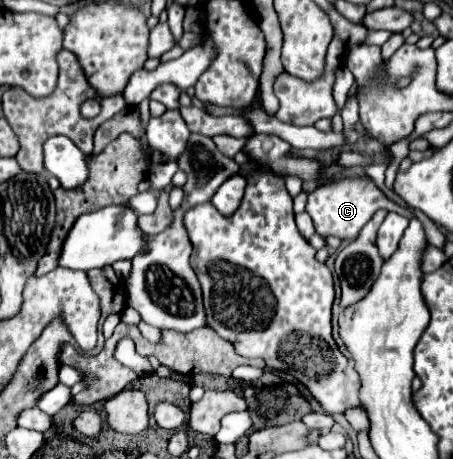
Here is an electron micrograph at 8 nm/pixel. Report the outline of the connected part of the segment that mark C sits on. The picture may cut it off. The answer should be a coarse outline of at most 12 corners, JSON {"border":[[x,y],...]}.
{"border":[[369,178],[311,192],[317,234],[353,240],[379,209],[413,218]]}

